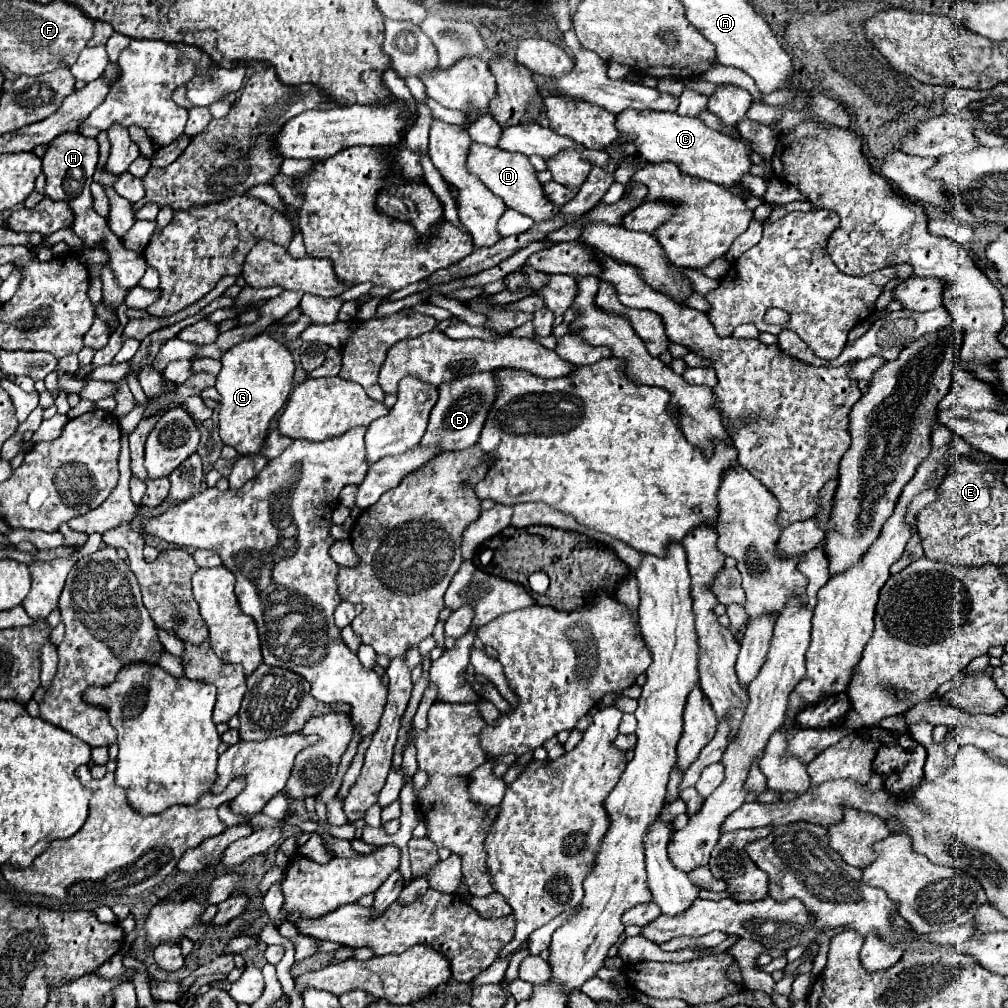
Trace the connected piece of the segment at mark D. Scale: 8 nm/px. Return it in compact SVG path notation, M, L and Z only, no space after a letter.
M472 142L472 148L468 150L468 172L478 176L498 198L504 200L508 208L530 216L534 222L550 220L556 212L560 212L560 208L550 204L548 198L544 196L542 184L536 180L536 170L530 164L528 156L524 154L504 152L502 148L492 148L486 144Z

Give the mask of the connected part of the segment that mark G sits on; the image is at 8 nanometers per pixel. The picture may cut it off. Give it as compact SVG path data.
M270 332L242 340L242 344L224 352L222 370L216 380L220 394L218 432L224 444L234 446L240 454L256 454L260 450L270 420L282 410L292 392L294 368L292 352Z

